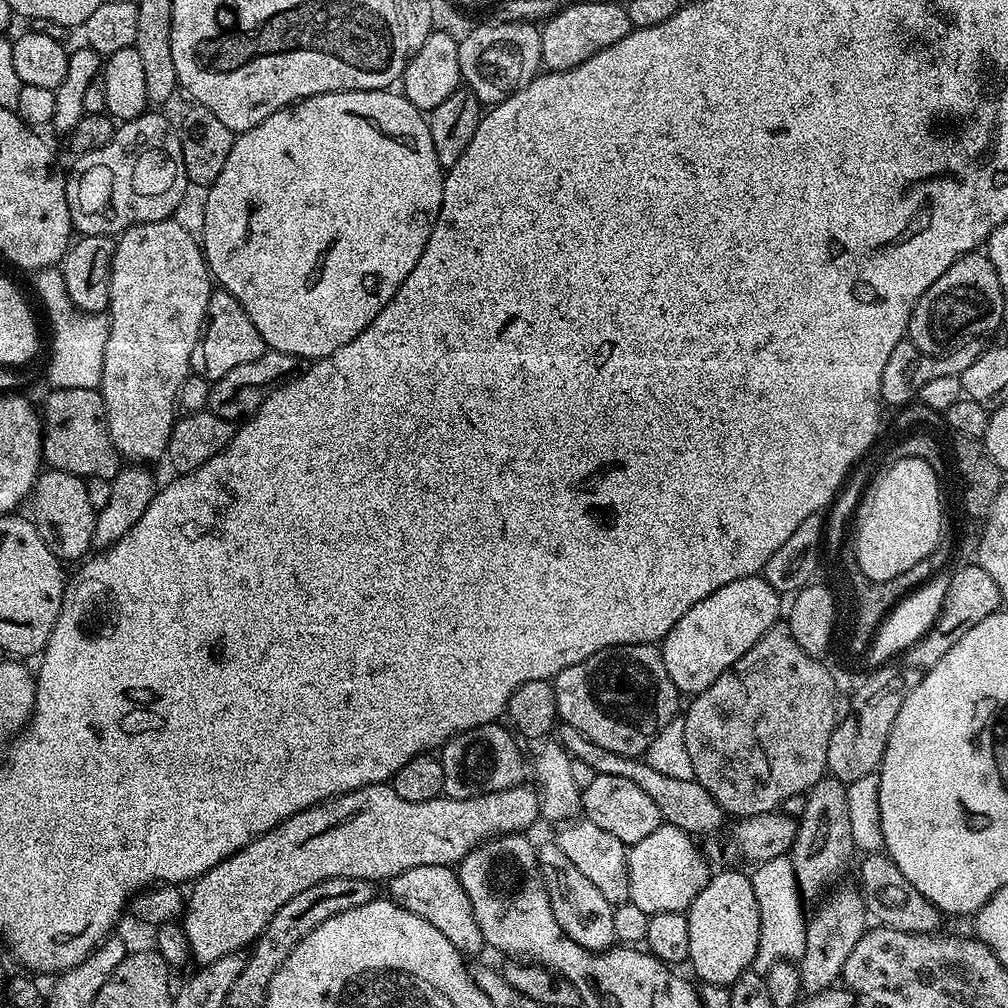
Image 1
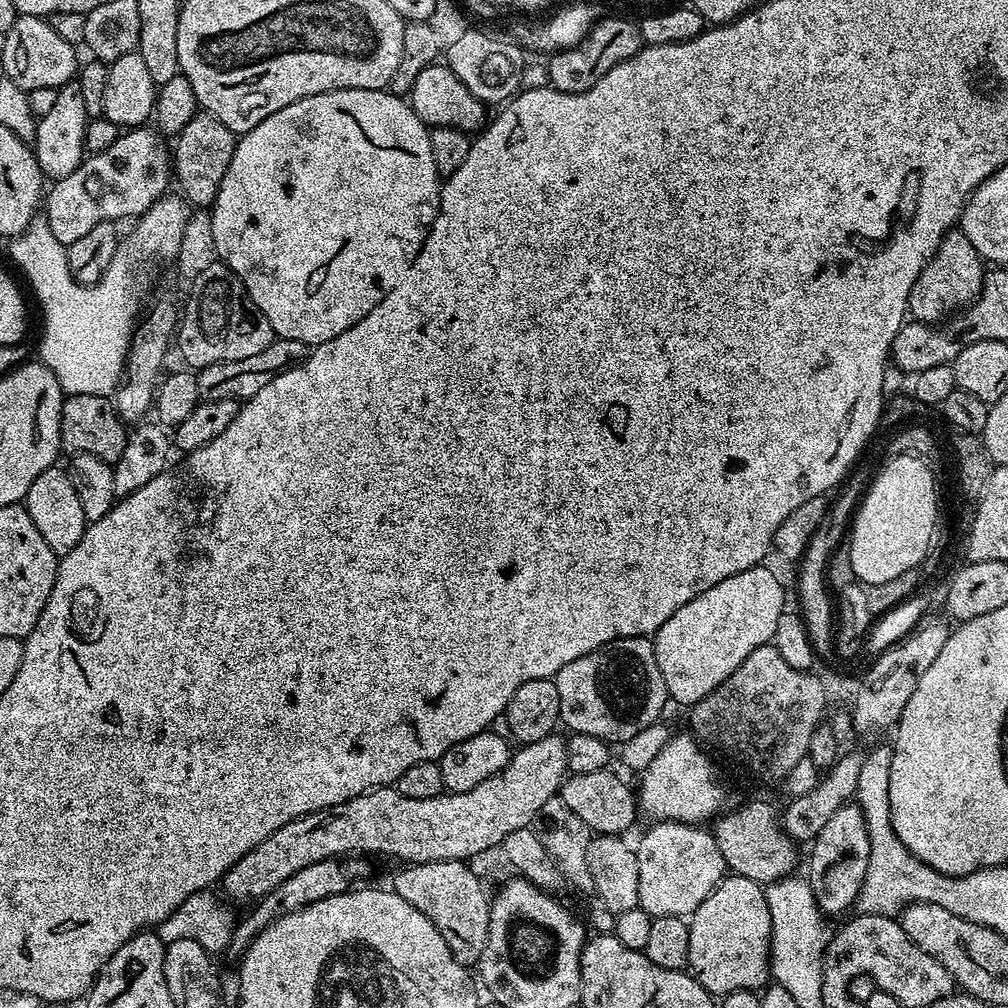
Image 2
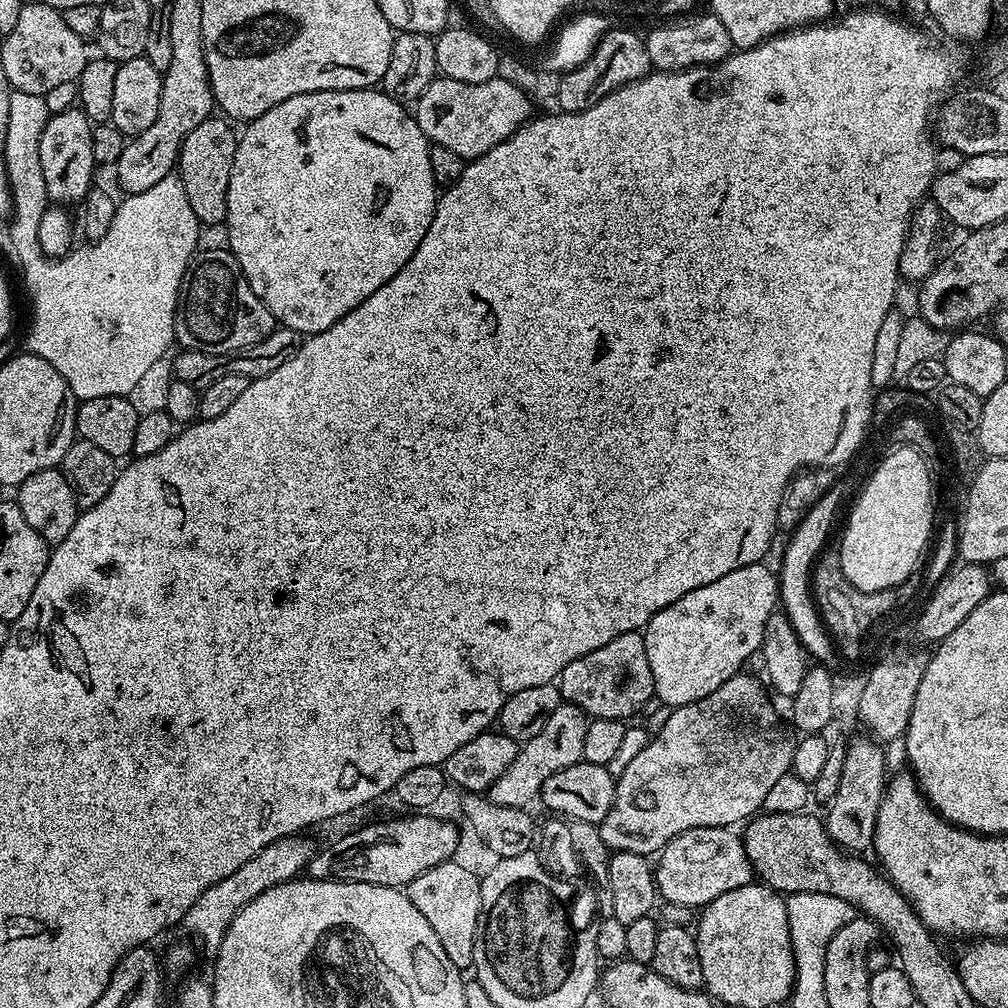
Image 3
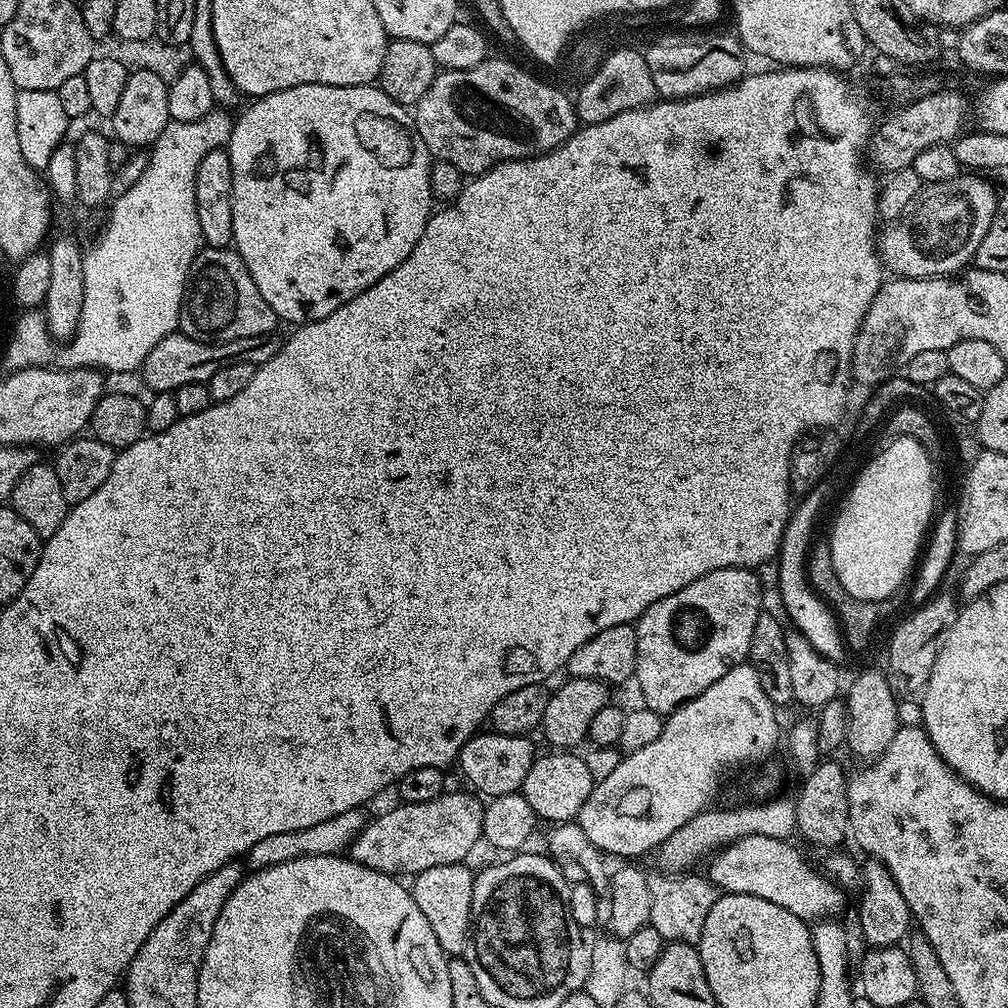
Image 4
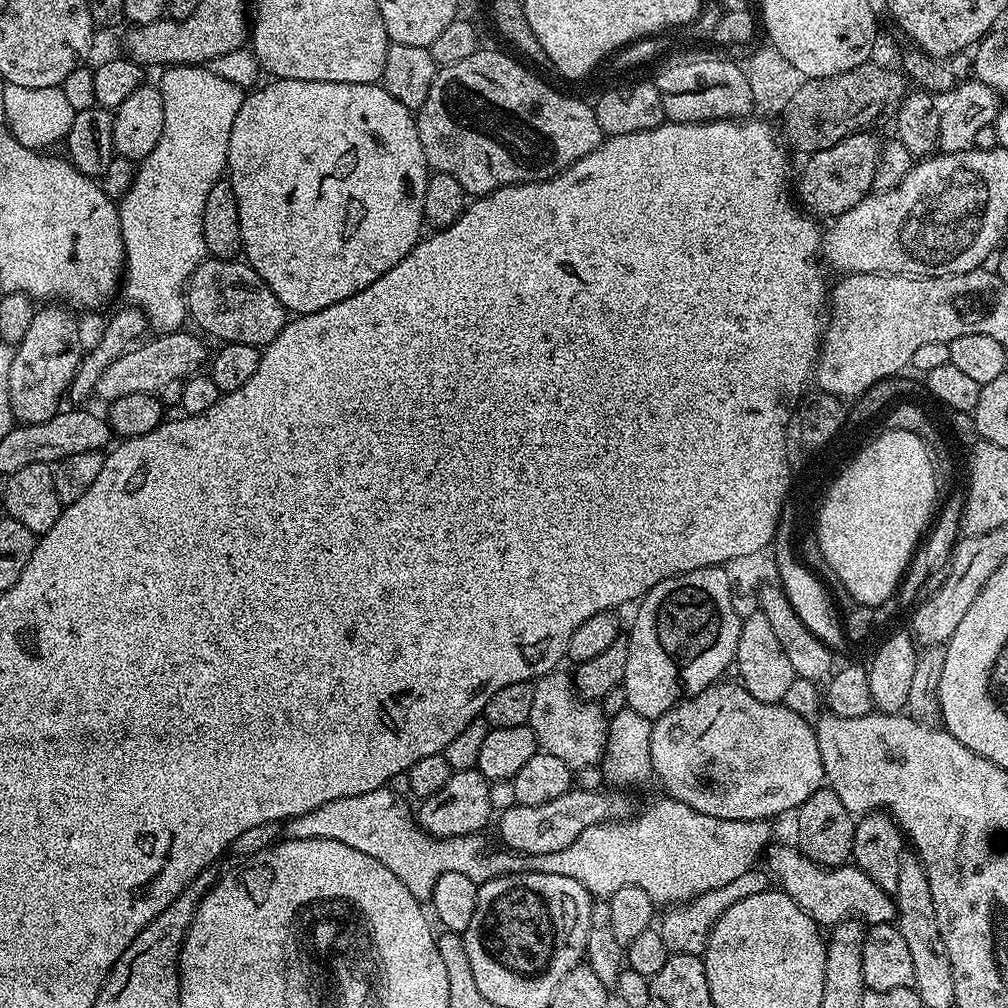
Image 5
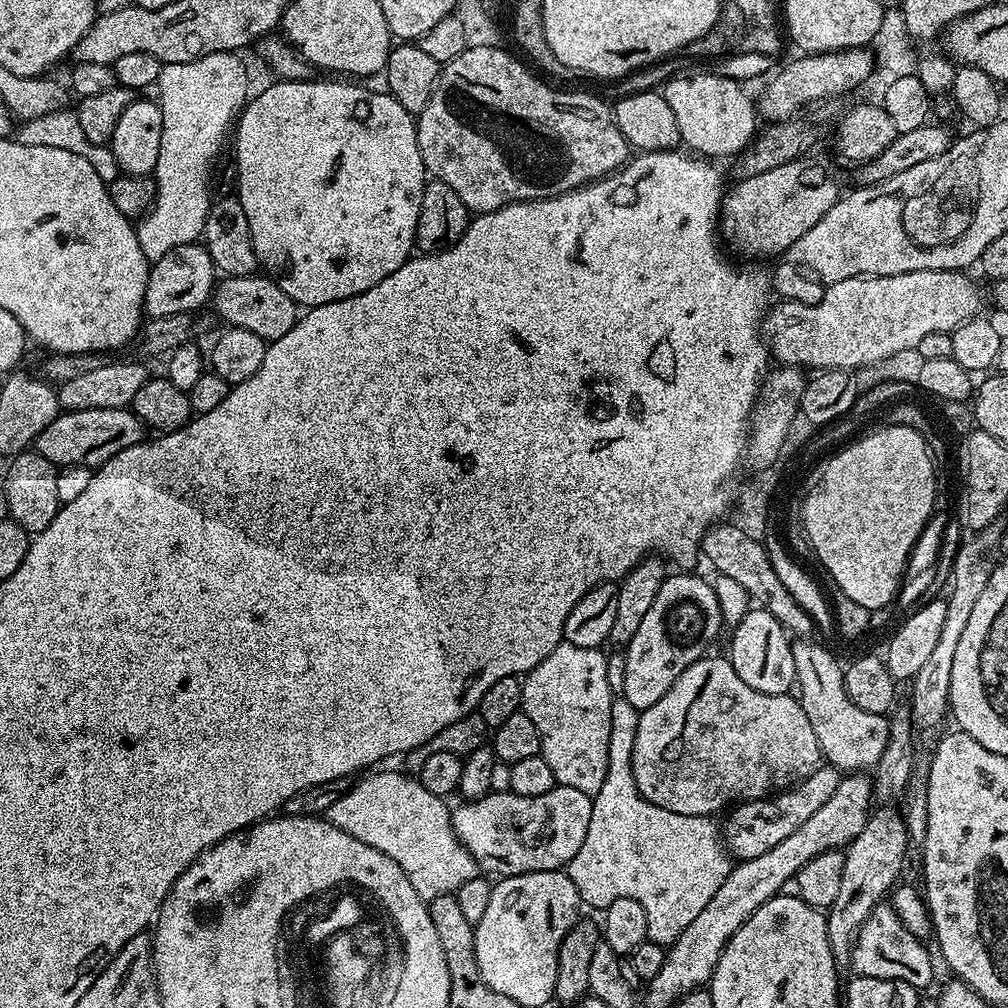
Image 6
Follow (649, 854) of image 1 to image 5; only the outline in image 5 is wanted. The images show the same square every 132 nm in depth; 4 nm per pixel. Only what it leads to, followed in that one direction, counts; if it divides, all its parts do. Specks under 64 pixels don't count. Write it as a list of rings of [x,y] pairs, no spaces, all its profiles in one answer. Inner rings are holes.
[[[791,843],[780,844],[777,848],[769,847],[766,860],[767,856],[766,868],[779,891],[798,902],[798,906],[802,906],[802,910],[806,910],[806,914],[810,914],[810,918],[814,918],[821,926],[835,926],[853,917],[868,926],[891,924],[896,919],[895,899],[882,886],[876,885],[855,863],[847,862],[835,868],[824,867],[815,864]]]

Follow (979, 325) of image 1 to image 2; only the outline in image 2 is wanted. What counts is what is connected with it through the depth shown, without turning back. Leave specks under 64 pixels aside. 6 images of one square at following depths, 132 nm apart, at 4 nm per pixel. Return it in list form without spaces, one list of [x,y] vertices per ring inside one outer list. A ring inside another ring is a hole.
[[[958,230],[945,232],[938,250],[929,258],[928,265],[922,270],[922,274],[918,274],[908,295],[908,311],[911,319],[921,324],[933,326],[947,321],[953,314],[969,307],[972,301],[979,296],[984,285],[985,275],[985,261],[981,260],[978,250],[974,250],[974,246],[970,246],[970,238],[966,238],[966,234],[962,234]]]

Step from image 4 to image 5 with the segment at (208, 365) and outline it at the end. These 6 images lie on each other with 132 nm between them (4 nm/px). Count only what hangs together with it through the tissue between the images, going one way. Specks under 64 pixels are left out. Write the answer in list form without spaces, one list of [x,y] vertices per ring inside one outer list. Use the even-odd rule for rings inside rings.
[[[181,330],[156,334],[153,340],[145,339],[137,343],[112,362],[102,378],[98,378],[95,395],[101,396],[104,402],[111,402],[126,394],[158,394],[162,386],[175,380],[185,381],[189,376],[199,373],[200,363],[204,360],[204,348],[200,345],[201,337],[196,336],[191,336],[188,330]]]

